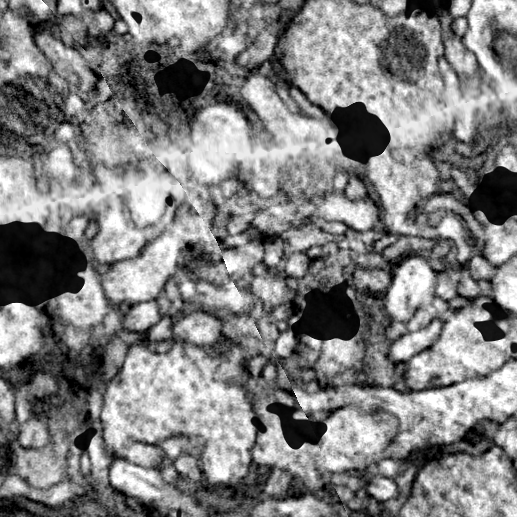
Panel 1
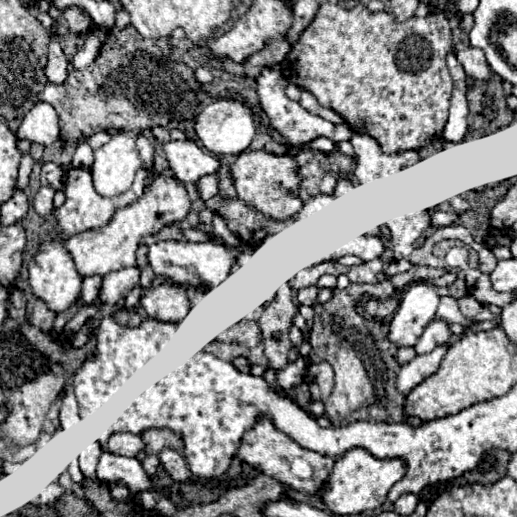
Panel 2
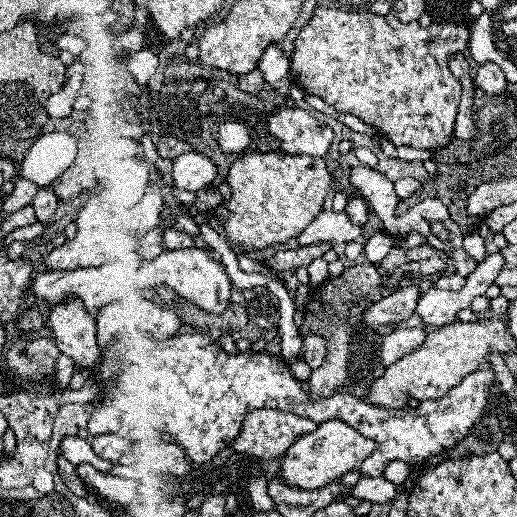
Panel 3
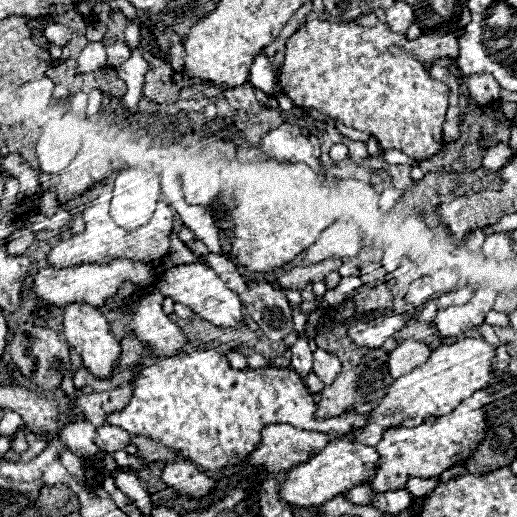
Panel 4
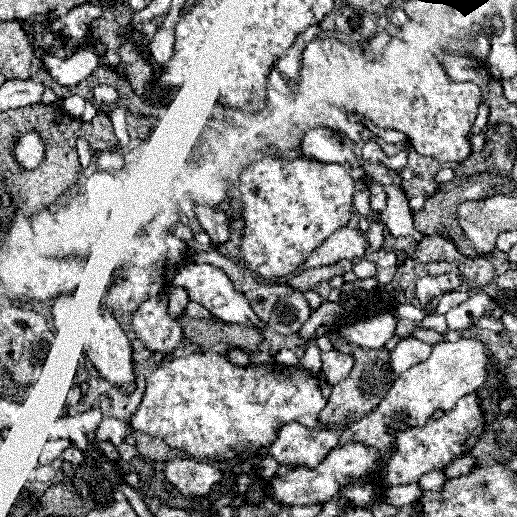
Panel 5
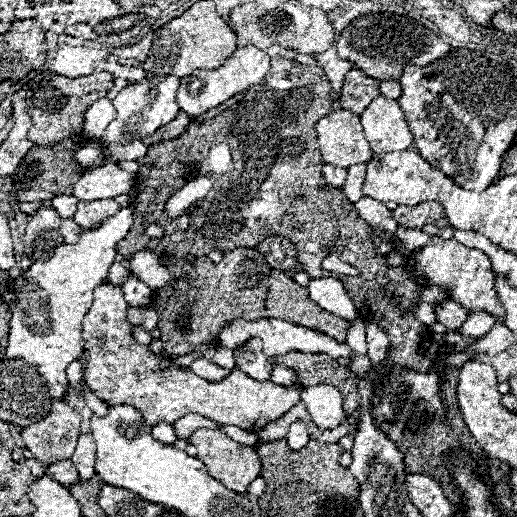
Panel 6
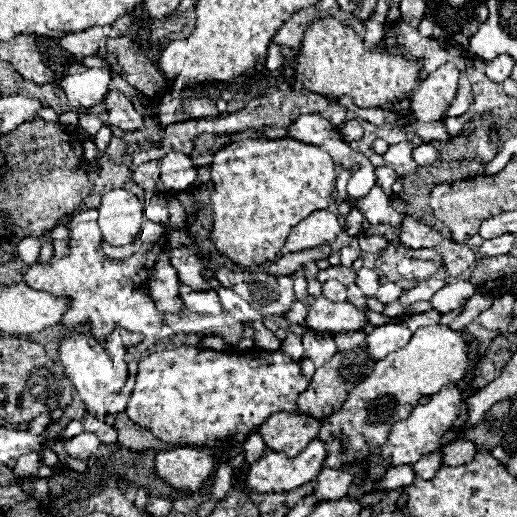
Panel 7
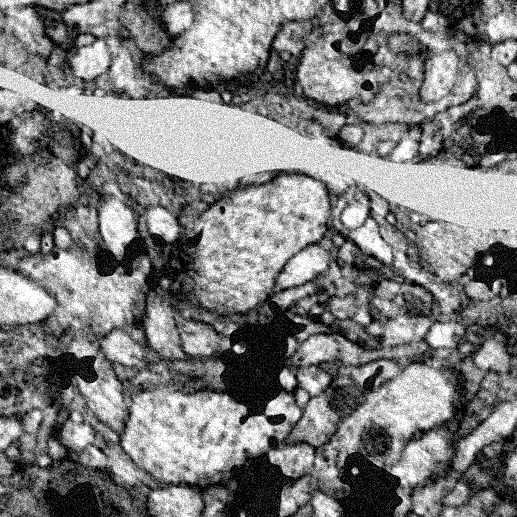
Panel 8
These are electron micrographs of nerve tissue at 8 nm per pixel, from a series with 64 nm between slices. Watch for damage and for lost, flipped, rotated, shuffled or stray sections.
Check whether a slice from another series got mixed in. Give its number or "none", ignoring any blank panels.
6

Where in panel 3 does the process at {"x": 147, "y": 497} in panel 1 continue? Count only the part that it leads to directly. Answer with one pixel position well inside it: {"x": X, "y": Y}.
{"x": 75, "y": 449}

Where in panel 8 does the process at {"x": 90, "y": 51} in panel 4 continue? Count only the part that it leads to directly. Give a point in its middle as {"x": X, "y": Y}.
{"x": 91, "y": 63}

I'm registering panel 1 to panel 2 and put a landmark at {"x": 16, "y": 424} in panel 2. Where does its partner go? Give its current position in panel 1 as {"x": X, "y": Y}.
{"x": 43, "y": 449}

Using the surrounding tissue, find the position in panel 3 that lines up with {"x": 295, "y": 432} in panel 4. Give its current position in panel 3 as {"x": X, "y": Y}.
{"x": 283, "y": 418}

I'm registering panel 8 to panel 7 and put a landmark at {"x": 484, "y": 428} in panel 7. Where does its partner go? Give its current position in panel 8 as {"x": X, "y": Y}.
{"x": 475, "y": 469}

